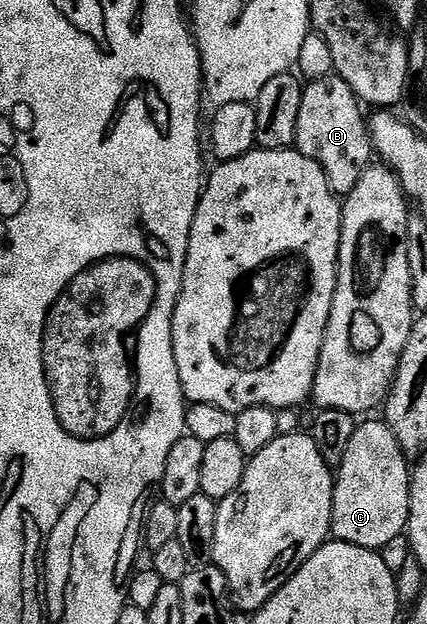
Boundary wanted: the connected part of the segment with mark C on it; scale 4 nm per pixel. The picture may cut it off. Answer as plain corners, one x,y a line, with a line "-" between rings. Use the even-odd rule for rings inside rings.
387,421
357,425
346,456
335,471
332,487
332,532
337,542
380,552
395,537
402,537
410,516
410,462

